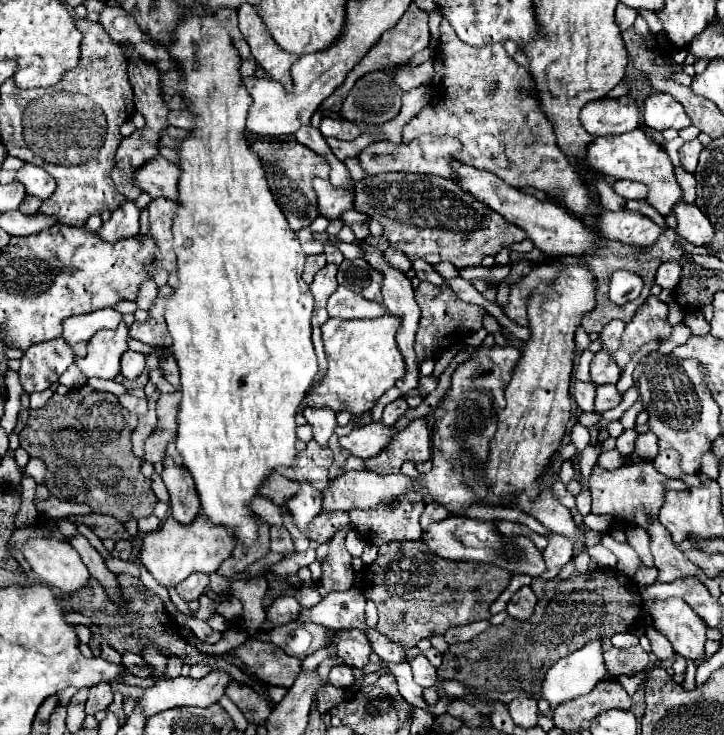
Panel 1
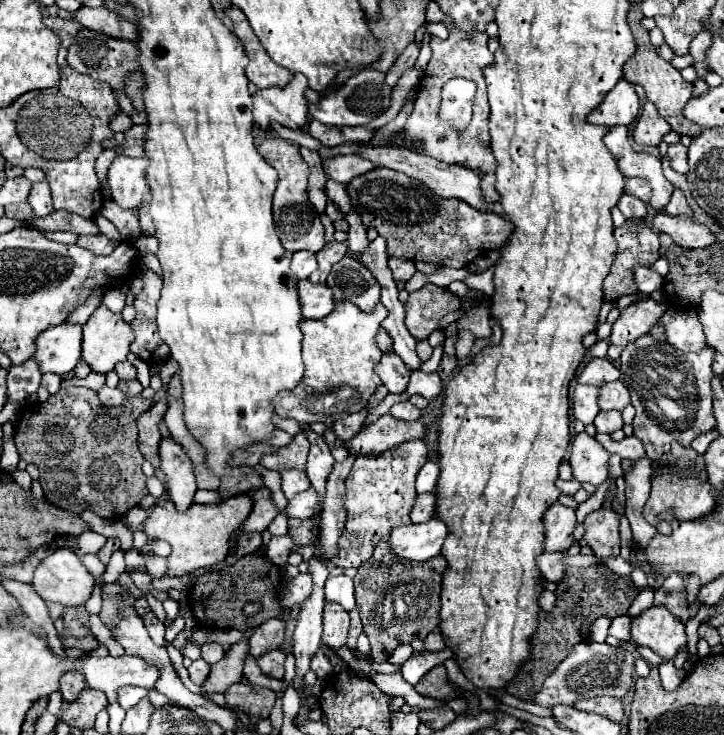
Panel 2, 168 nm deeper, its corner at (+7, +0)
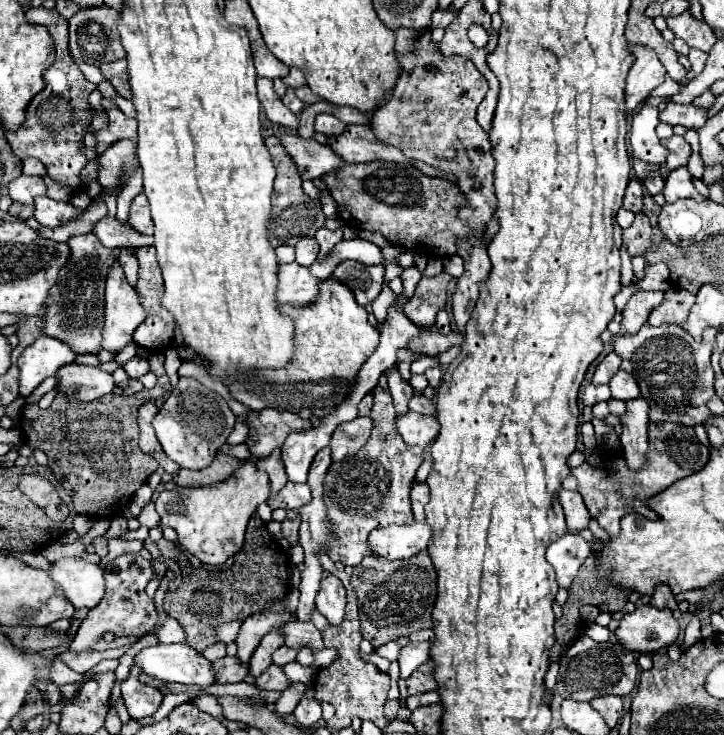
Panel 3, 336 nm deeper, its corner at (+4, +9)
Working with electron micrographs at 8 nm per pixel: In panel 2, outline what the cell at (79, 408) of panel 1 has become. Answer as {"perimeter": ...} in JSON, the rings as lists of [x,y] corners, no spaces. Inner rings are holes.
{"perimeter":[[[63,387],[55,395],[49,397],[47,403],[29,405],[21,411],[15,429],[15,445],[19,457],[27,463],[37,463],[41,471],[41,485],[45,491],[45,499],[53,505],[67,509],[71,505],[83,505],[83,509],[91,509],[95,515],[103,519],[119,519],[129,509],[137,507],[139,501],[149,493],[147,477],[141,471],[143,455],[137,449],[137,425],[135,419],[149,411],[153,399],[145,399],[141,395],[127,397],[119,407],[105,407],[99,403],[97,393],[87,387]]]}

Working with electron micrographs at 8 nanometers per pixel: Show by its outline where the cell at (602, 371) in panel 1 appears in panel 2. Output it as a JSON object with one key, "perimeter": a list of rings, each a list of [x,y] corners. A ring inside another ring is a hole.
{"perimeter":[[[593,359],[581,373],[579,383],[583,385],[595,385],[601,387],[605,383],[617,381],[619,379],[619,369],[609,361],[609,359]]]}

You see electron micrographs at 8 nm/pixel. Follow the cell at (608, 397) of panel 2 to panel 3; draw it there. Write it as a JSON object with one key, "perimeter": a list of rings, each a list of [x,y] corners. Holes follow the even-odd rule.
{"perimeter":[[[620,370],[618,374],[614,374],[614,378],[610,380],[610,390],[612,390],[612,398],[616,400],[634,400],[640,396],[638,384],[634,382],[634,378],[628,378],[628,374],[624,370]]]}

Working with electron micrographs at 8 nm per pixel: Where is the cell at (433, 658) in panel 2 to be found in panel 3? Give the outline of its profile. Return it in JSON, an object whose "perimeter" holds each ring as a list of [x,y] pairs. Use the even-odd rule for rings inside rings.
{"perimeter":[[[410,642],[408,646],[402,648],[400,652],[400,676],[406,680],[420,664],[432,660],[430,654],[430,642]]]}

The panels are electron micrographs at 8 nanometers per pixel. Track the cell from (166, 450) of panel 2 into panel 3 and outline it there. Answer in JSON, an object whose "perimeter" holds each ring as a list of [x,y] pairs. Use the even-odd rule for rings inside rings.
{"perimeter":[[[180,378],[178,386],[162,404],[162,410],[156,414],[152,426],[168,458],[180,464],[180,468],[204,470],[214,460],[216,450],[226,442],[234,422],[236,416],[220,394],[208,390],[194,378]]]}

